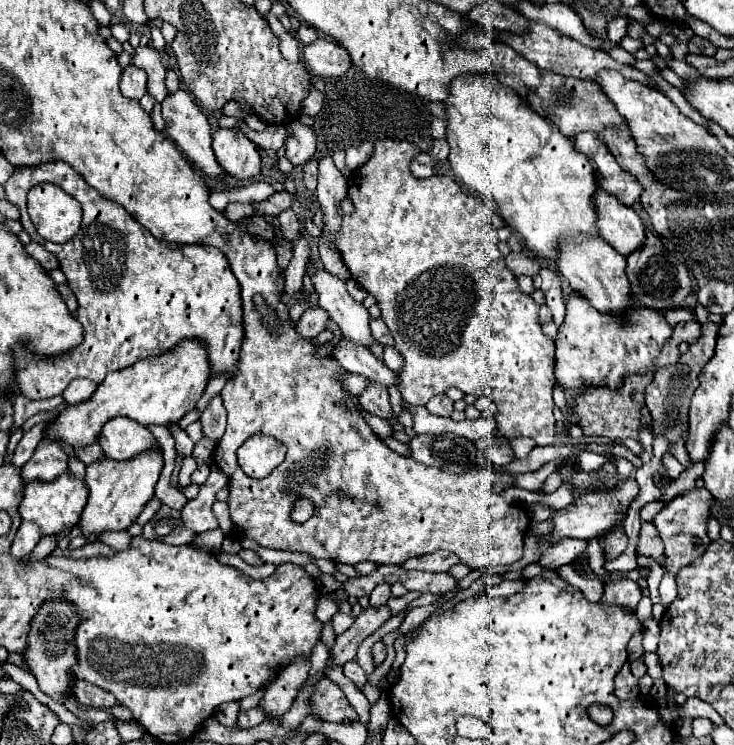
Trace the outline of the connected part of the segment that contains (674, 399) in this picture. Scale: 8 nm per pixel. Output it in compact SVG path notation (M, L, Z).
M698 304L694 308L696 312L696 318L698 322L702 324L702 338L698 338L698 342L690 344L688 352L682 354L680 358L680 366L676 368L658 368L656 372L656 380L646 388L646 394L648 394L648 404L650 404L650 410L652 410L652 418L654 418L654 430L652 434L658 436L658 434L664 434L670 442L674 442L676 438L680 436L686 436L688 432L688 408L690 408L690 398L694 394L694 390L698 388L698 374L702 372L704 364L714 356L714 346L716 346L716 336L718 336L718 324L714 324L710 318L708 318L708 310Z

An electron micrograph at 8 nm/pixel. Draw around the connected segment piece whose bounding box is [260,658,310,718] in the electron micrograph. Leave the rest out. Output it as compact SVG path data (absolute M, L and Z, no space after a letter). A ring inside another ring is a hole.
M298 658L298 662L290 662L290 666L280 672L276 682L268 686L268 694L264 694L264 698L260 700L260 708L264 708L270 718L286 714L296 700L300 686L308 680L308 670L308 658Z

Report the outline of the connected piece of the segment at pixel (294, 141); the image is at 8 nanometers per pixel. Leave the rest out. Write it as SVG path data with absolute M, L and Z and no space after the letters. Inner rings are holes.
M292 120L290 126L294 130L294 136L290 140L286 140L286 156L290 158L290 162L296 166L306 164L312 154L316 152L316 134L312 128L300 124L300 120Z

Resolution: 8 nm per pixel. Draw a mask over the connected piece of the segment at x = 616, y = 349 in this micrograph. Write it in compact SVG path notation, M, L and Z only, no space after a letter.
M570 294L566 300L566 318L560 324L560 332L556 338L556 380L558 384L564 386L566 392L570 394L580 394L588 386L604 386L604 388L620 388L624 382L624 376L630 372L646 372L654 360L658 358L658 352L662 344L672 336L672 328L666 322L662 314L656 310L646 310L646 306L632 304L630 306L630 322L614 322L610 314L602 314L594 310L582 294Z

